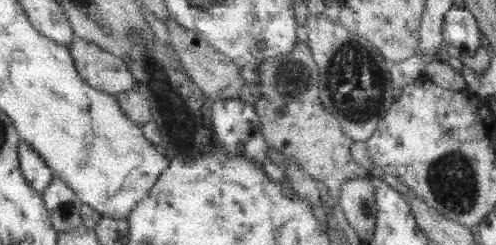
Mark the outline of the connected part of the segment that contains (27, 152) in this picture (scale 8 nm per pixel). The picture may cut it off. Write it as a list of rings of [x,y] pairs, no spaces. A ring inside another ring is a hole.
[[[21,140],[20,143],[19,159],[24,176],[33,185],[34,190],[39,193],[44,192],[45,188],[48,188],[56,177],[51,166],[48,166],[48,163],[38,154],[38,151],[35,151],[24,140]]]

